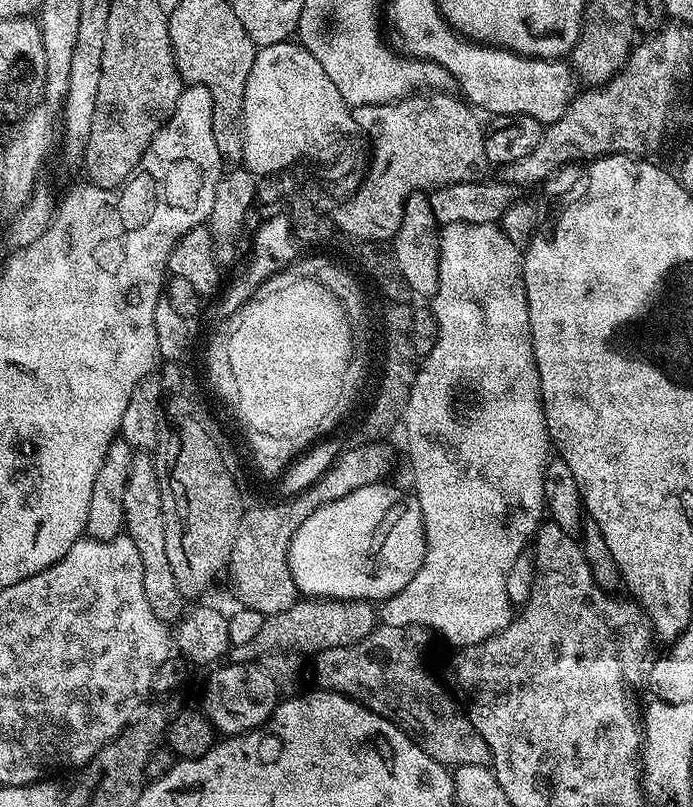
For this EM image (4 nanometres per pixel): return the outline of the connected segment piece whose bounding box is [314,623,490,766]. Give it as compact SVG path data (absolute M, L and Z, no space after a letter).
M381 623L362 642L352 644L348 648L335 648L315 653L316 680L325 692L340 692L357 700L374 714L394 722L407 736L412 737L430 758L445 766L462 764L488 764L490 757L486 742L472 729L465 709L456 705L457 697L443 683L439 684L432 676L424 676L424 636L419 627L409 626L398 635L398 629Z

